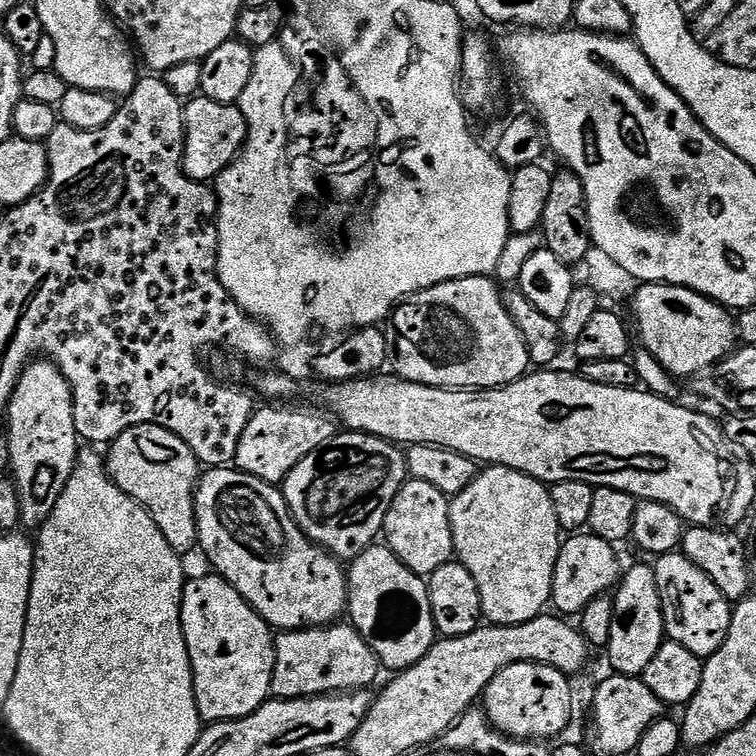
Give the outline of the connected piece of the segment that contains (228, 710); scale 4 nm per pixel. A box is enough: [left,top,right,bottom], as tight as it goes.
[180,576,276,722]

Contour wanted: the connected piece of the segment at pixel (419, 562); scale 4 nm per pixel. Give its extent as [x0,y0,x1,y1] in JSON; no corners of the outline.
[382,480,454,576]

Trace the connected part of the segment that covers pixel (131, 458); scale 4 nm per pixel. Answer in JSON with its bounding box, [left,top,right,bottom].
[106,424,202,554]

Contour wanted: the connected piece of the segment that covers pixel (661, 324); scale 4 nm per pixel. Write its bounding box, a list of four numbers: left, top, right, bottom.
[630,283,738,378]

